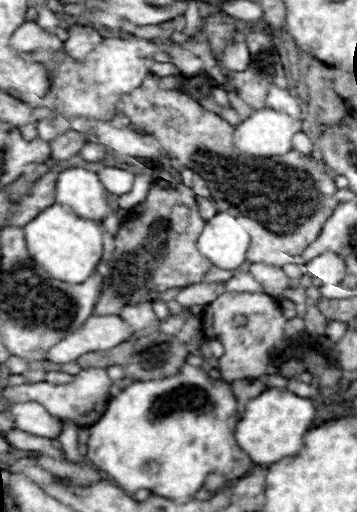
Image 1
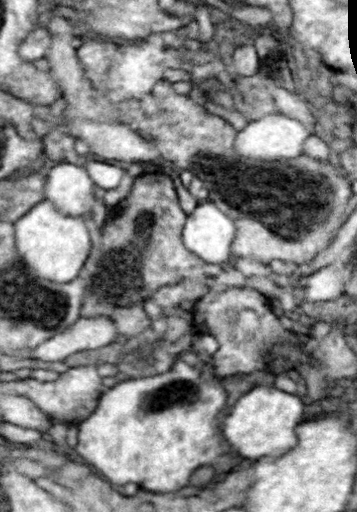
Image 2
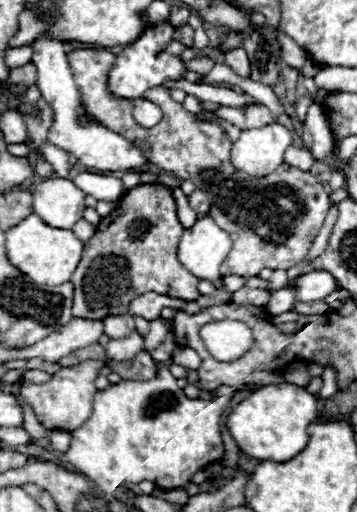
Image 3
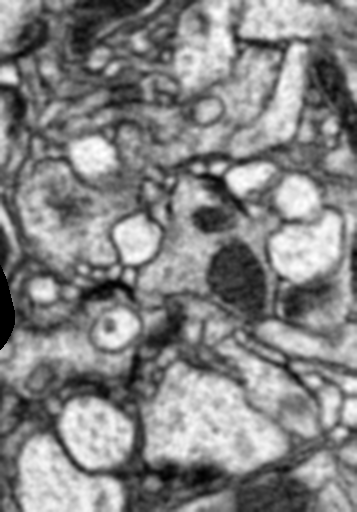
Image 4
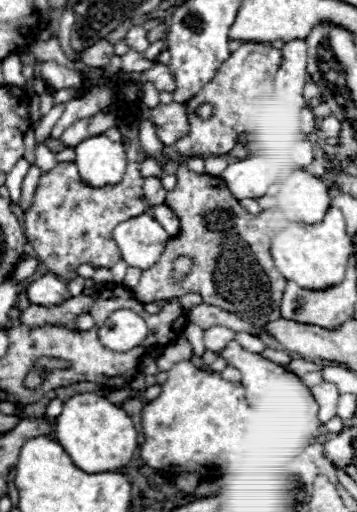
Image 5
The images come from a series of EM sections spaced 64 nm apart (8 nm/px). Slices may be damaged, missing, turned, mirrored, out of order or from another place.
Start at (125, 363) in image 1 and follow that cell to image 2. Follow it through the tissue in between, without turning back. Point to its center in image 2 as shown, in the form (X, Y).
(157, 357)

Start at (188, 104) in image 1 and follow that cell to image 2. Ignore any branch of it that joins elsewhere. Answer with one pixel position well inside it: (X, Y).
(287, 209)

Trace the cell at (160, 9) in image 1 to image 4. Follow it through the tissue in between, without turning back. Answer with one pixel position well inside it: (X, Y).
(279, 12)

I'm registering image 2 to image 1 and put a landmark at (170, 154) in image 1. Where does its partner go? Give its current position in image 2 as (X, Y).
(172, 157)

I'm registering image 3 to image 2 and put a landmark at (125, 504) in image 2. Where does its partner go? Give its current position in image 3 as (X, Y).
(141, 503)

